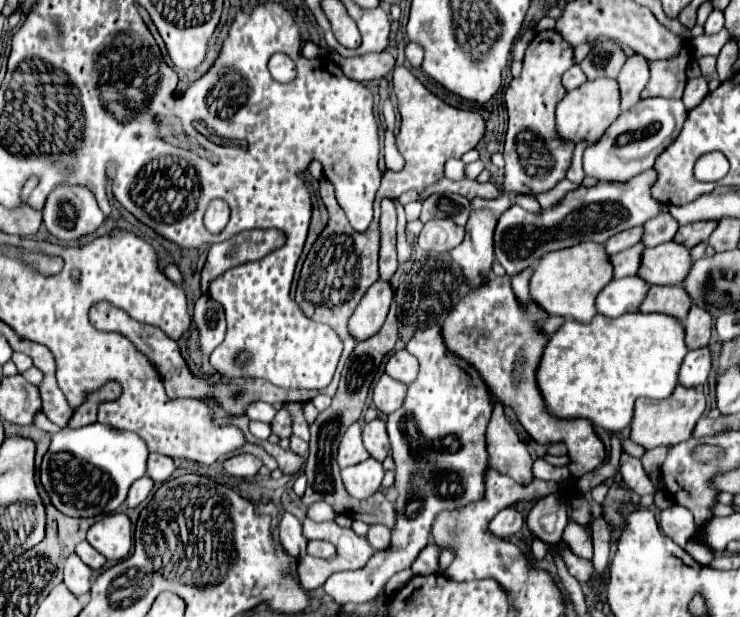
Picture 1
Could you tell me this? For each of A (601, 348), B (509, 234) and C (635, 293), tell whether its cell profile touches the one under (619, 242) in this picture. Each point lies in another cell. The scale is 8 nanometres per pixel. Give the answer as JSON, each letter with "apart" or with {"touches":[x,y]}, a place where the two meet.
{"A":"apart","B":{"touches":[621,231]},"C":"apart"}

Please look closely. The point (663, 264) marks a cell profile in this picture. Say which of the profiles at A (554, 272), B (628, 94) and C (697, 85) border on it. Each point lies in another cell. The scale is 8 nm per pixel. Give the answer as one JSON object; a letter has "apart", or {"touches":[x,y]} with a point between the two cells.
{"A":"apart","B":"apart","C":"apart"}

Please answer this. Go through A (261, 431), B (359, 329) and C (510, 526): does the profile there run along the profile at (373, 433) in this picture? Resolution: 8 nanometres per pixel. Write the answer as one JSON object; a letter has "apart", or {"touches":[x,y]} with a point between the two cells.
{"A":"apart","B":"apart","C":"apart"}

